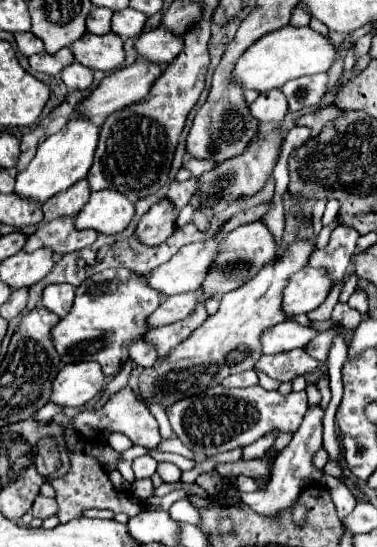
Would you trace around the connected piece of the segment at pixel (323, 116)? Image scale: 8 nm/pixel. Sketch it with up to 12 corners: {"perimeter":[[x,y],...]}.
{"perimeter":[[337,105],[305,115],[297,125],[309,125],[313,135],[325,123],[337,119],[341,109]]}

